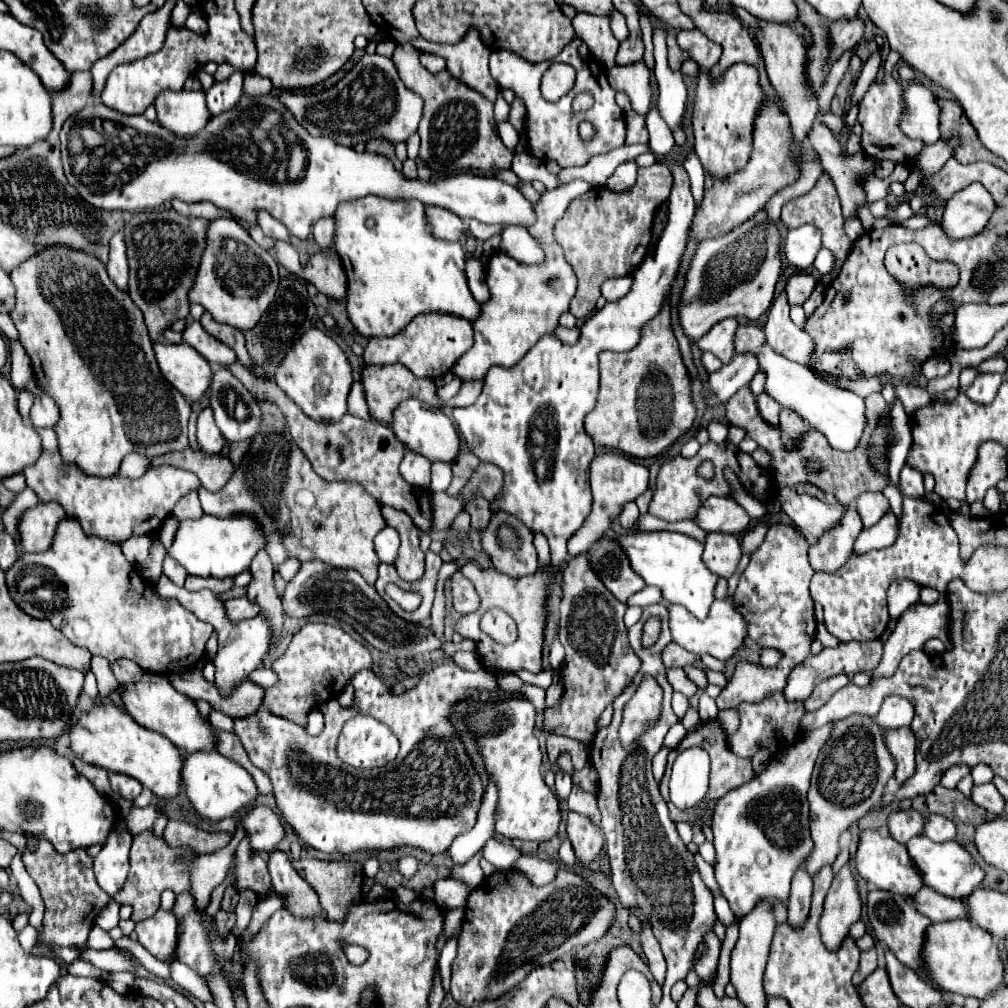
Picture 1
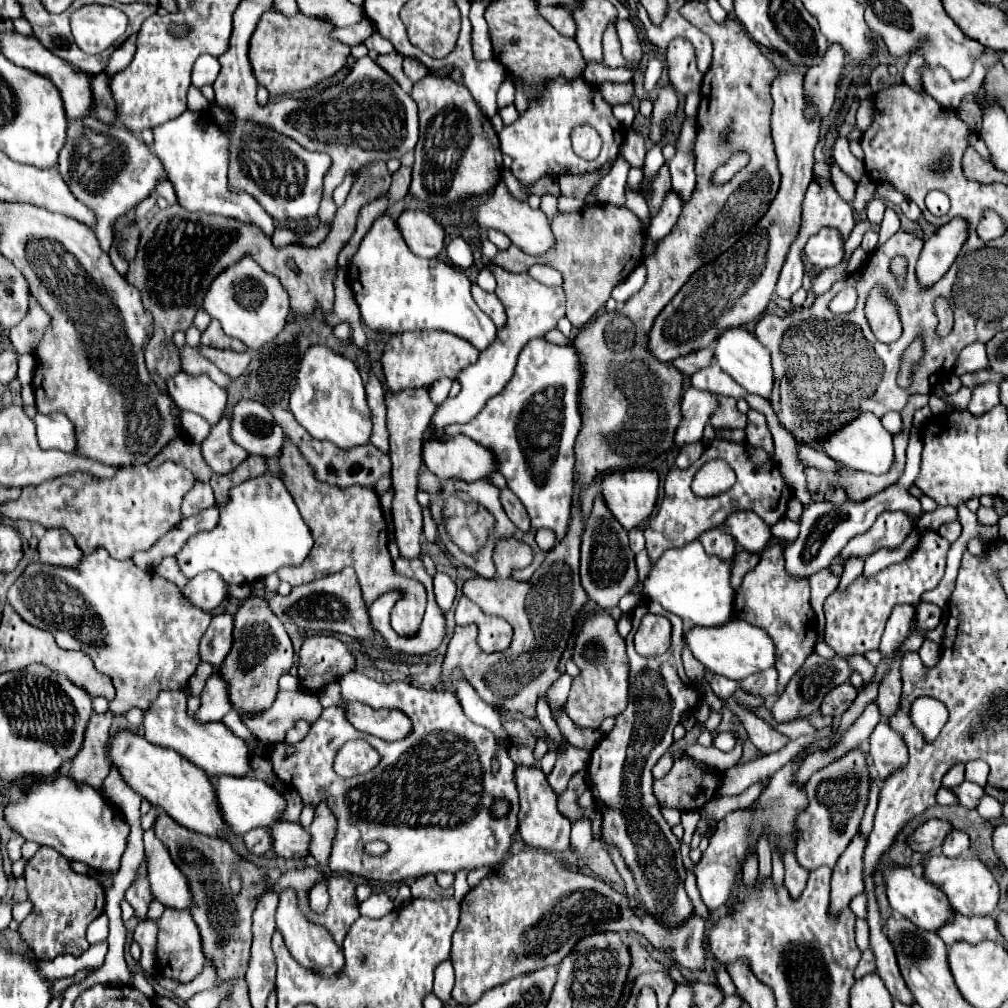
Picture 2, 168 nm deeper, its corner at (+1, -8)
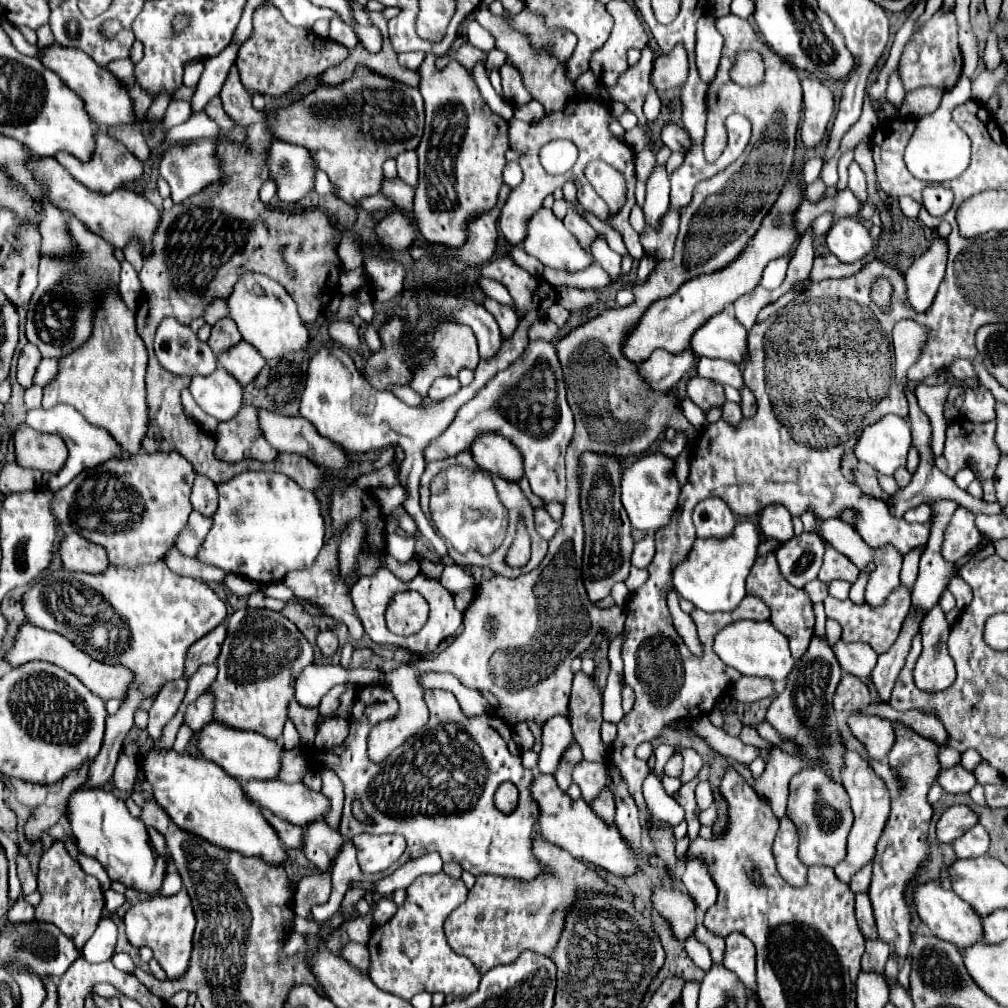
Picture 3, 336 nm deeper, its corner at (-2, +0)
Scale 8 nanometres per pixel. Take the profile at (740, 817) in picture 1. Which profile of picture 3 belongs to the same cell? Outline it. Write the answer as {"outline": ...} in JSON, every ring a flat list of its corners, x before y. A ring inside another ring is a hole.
{"outline":[[697,859,687,861,685,873,681,875,681,883,685,885,687,893,695,901,699,913,705,913,715,903,717,887,715,887,707,867,701,861,697,861]]}

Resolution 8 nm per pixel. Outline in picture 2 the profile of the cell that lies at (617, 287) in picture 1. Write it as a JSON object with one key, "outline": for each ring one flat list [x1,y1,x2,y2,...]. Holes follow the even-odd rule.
{"outline":[[638,265,620,285,614,287,612,297,616,299,618,305,622,305,644,285,644,281,646,281,646,269,644,269,644,265]]}

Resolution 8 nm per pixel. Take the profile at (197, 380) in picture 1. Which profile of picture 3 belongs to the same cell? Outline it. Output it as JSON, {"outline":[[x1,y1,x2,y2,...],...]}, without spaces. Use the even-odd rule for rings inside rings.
{"outline":[[221,365,211,375,195,375,189,389,197,405,217,421,229,421,243,407,243,387]]}

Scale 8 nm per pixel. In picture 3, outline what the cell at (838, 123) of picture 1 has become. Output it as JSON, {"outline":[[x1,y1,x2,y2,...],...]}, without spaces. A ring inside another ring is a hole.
{"outline":[[853,161,849,167,849,189,853,191,853,195,859,199,861,205,869,203,869,195,867,195,867,183,865,183,865,175,861,171,861,167]]}

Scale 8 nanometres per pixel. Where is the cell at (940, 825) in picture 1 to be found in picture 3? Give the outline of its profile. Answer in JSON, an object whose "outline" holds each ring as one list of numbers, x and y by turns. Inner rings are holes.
{"outline":[[975,825,967,835,959,837,957,843,953,843,955,853,959,859,975,859,987,855,989,849,989,833,983,825]]}

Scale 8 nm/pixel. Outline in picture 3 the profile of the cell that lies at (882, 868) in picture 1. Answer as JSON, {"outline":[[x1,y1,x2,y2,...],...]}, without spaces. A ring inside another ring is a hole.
{"outline":[[927,883,927,885,917,887,915,907,917,907,917,913,919,913,921,921,929,927,929,931,935,937,953,943,959,951,965,951,967,947,983,941,981,915,977,911,973,911,973,907,969,903,965,903,963,899,959,899,953,891,945,891,939,883]]}

